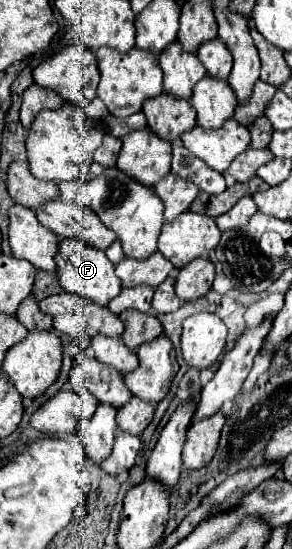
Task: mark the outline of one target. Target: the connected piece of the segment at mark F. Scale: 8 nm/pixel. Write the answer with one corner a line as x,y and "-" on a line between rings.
61,238
59,240
59,250
55,254
55,262
57,262
59,286
65,292
87,296
101,306
107,306
107,302
113,296
117,296
117,292
121,292
121,280
115,276
115,266
109,262
105,252
97,250
97,248
91,248
83,240

